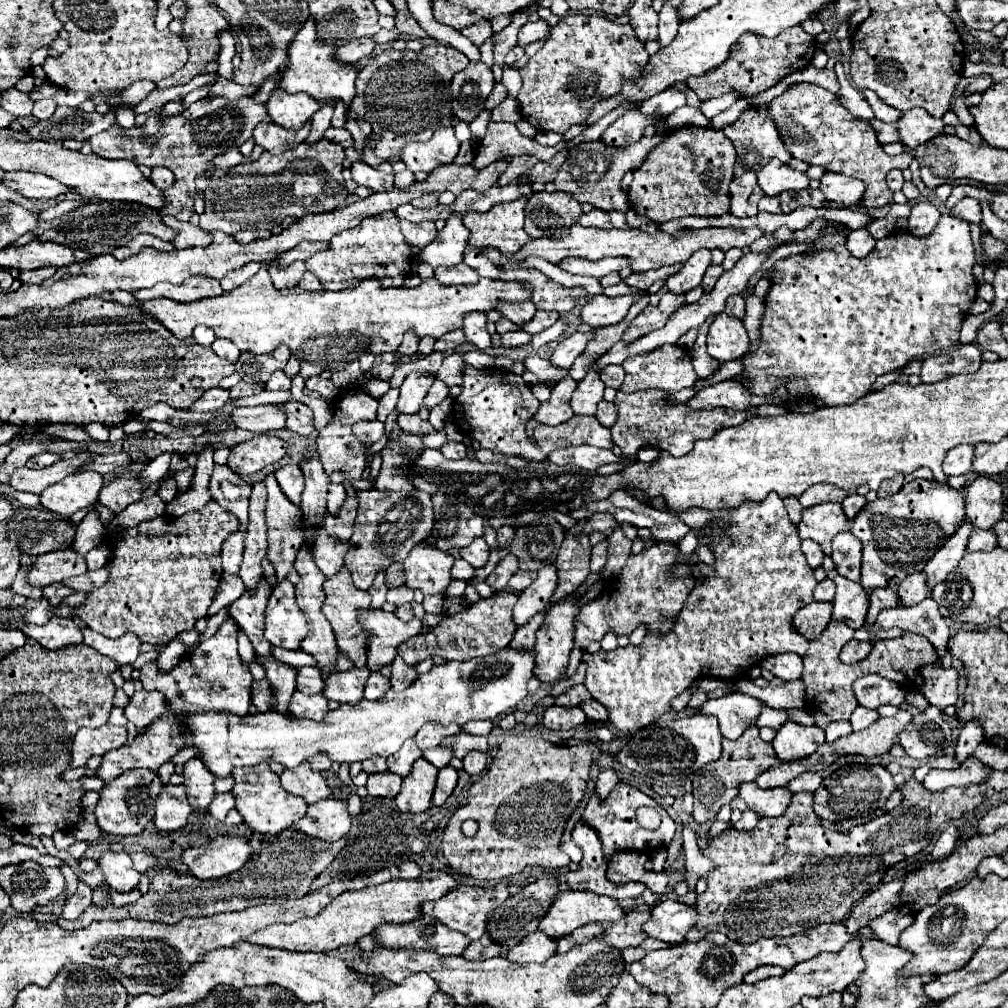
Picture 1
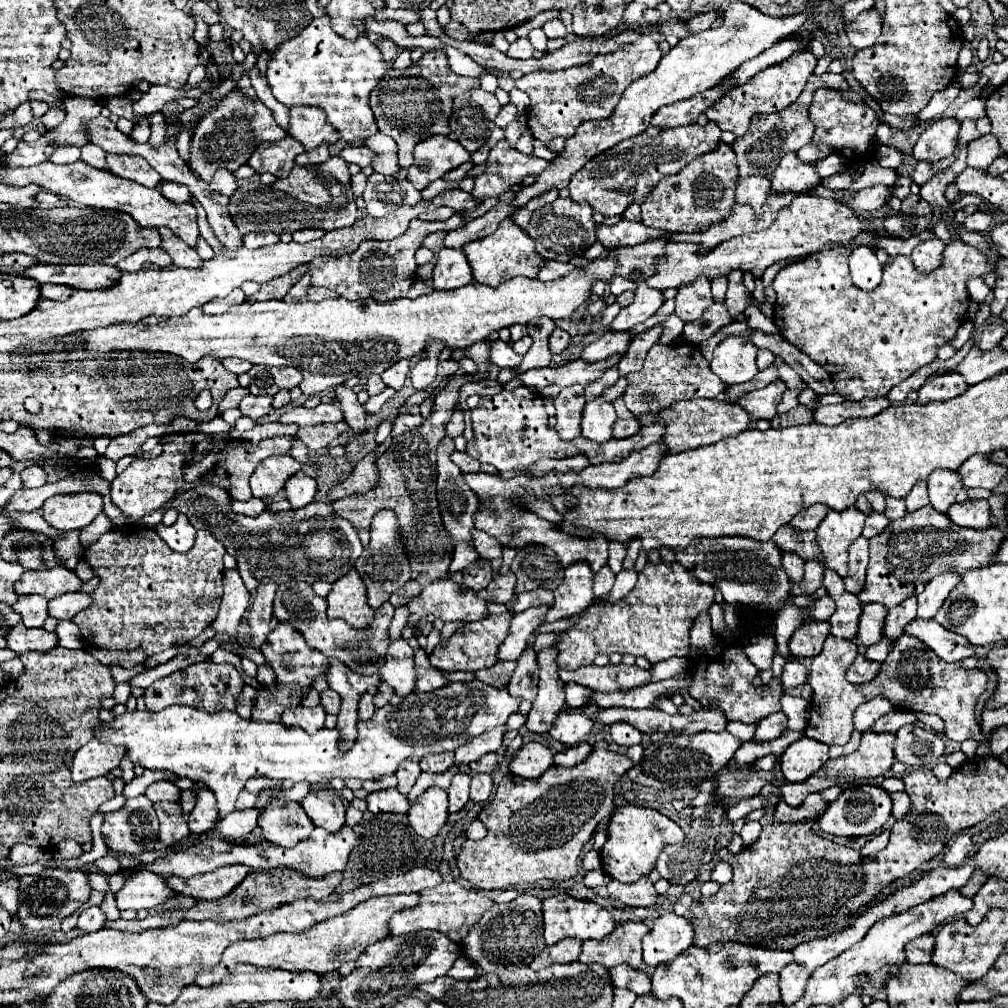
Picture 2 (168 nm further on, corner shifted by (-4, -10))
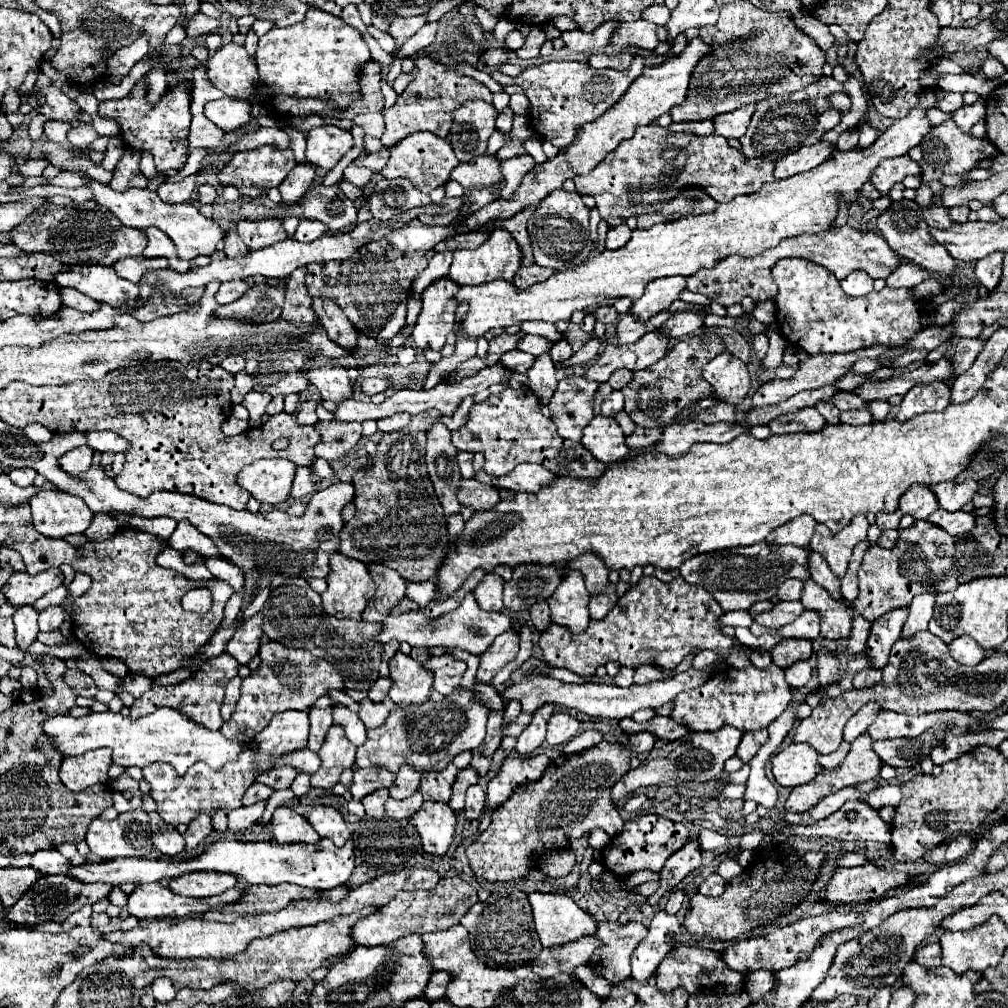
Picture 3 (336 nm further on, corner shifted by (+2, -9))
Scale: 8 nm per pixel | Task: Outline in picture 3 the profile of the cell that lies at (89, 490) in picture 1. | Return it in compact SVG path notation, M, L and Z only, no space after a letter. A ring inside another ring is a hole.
M40 489L30 499L30 507L36 531L46 537L84 533L94 519L94 513L80 497L58 489Z

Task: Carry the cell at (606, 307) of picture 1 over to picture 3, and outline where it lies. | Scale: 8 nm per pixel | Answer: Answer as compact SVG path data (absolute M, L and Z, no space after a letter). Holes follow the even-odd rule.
M670 277L670 279L654 279L646 285L646 291L640 299L632 303L632 315L636 319L652 317L678 299L678 293L686 287L686 277Z

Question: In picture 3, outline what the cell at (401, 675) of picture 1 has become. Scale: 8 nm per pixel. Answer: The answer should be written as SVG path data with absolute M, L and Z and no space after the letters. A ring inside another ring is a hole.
M442 655L442 657L430 657L426 663L426 671L430 671L434 675L434 683L432 687L444 695L452 693L460 681L462 675L466 671L466 663L458 661L450 655Z

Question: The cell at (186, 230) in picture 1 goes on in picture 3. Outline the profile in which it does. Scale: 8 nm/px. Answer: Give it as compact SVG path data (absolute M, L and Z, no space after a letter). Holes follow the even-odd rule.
M148 227L146 235L148 235L148 247L142 253L144 257L166 257L170 261L172 269L176 269L176 271L188 271L190 269L188 261L178 259L176 251L174 251L174 243L170 237L166 237L156 227Z

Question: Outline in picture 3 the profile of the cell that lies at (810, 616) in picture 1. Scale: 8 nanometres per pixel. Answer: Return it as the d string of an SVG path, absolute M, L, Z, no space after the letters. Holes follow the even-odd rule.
M782 639L772 651L772 661L786 669L790 667L792 663L796 661L802 661L802 659L810 659L810 655L814 653L812 649L812 641L806 641L806 639Z

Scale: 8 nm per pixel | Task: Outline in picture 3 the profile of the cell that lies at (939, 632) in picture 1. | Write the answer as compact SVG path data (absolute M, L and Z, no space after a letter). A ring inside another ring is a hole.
M964 635L950 641L948 649L950 649L950 655L962 665L976 665L976 663L980 663L984 659L982 647L974 639L964 637Z

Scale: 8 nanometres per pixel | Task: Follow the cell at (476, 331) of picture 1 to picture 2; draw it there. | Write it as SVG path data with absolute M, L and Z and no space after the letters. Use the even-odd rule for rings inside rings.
M496 340L496 342L490 342L490 360L492 364L496 366L518 366L522 362L522 356L518 356L510 344L502 342L502 340Z

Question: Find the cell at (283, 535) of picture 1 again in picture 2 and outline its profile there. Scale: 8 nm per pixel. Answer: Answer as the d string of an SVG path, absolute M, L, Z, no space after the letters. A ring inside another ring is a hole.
M290 580L286 584L278 586L276 598L274 598L274 616L280 622L288 622L292 624L292 628L296 628L296 632L300 632L306 640L306 644L310 648L316 648L320 652L324 652L328 658L334 658L342 664L346 664L352 672L362 674L362 676L370 676L376 674L384 662L390 638L388 638L388 628L394 616L394 606L388 602L384 604L384 608L380 608L372 620L372 624L368 624L366 628L348 628L346 630L346 622L344 620L328 620L326 616L326 600L322 600L318 594L314 594L312 586L308 586L306 582L296 582Z

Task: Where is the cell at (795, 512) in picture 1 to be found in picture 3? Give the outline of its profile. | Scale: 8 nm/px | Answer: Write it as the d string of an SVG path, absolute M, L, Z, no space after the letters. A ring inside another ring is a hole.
M810 551L810 577L812 577L812 581L816 581L824 589L828 589L830 595L834 595L836 599L842 597L840 595L840 579L834 577L834 573L830 571L830 567L822 559L822 555L818 555L816 551Z

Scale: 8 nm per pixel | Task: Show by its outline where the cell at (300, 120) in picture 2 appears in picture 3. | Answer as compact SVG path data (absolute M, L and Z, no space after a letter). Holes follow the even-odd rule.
M322 125L308 131L306 137L306 159L322 169L332 169L338 159L354 145L348 129L336 125Z

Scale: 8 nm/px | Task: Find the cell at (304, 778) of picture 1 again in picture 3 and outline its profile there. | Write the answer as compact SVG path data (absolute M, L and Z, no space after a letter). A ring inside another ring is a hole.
M312 805L308 813L308 821L320 837L332 839L338 847L342 847L344 841L350 837L342 813L330 805Z

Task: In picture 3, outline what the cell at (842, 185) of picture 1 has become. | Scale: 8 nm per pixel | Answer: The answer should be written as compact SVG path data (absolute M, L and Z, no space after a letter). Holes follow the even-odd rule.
M908 155L904 157L892 157L882 161L876 169L874 175L870 177L870 183L880 191L880 195L888 195L892 185L898 181L904 181L904 177L916 175L920 177L920 167L914 163Z

